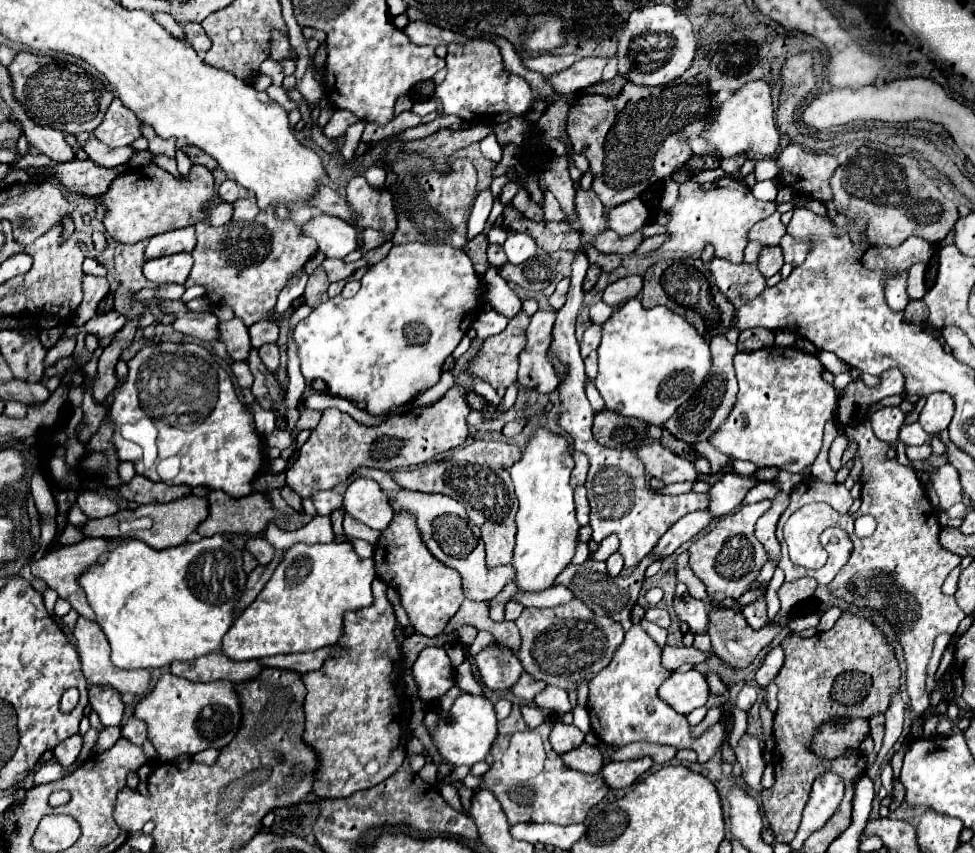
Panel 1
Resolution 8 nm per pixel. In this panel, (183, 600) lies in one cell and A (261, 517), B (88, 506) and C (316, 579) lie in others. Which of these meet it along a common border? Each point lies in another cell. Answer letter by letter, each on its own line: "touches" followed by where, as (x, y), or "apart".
A: touches (215, 534)
B: apart
C: touches (225, 633)

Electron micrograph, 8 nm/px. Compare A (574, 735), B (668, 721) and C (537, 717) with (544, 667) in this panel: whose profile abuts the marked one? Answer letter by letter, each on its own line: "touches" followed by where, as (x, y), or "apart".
A: apart
B: touches (610, 661)
C: apart

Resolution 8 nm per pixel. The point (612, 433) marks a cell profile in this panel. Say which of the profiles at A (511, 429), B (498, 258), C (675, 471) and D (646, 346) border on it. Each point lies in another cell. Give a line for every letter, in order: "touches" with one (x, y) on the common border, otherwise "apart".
A: apart
B: apart
C: touches (640, 443)
D: touches (628, 416)

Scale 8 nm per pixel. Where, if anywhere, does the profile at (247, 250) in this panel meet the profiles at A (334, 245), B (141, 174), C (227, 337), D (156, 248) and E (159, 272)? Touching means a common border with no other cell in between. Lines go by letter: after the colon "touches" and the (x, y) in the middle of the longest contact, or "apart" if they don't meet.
A: touches (308, 235)
B: touches (217, 225)
C: touches (241, 321)
D: touches (196, 239)
E: touches (191, 268)

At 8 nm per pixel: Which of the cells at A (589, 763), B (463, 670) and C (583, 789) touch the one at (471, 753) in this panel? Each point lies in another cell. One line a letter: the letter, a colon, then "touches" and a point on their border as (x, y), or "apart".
A: apart
B: touches (472, 693)
C: touches (496, 737)

